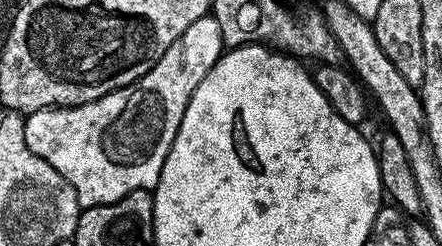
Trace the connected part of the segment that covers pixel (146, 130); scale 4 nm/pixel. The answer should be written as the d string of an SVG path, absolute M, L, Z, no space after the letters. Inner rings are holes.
M213 17L198 19L192 25L188 25L188 29L184 34L182 34L181 37L167 49L164 53L164 57L160 57L158 64L154 66L147 75L140 77L136 82L131 83L129 87L120 87L112 93L102 95L96 101L92 101L91 103L81 103L79 107L45 107L43 111L29 112L29 115L25 118L28 149L32 149L32 153L44 157L44 161L48 161L52 164L52 166L74 186L76 193L78 194L78 202L83 208L98 207L102 203L115 203L133 191L153 189L158 186L158 178L162 172L162 166L168 157L168 153L172 149L172 141L180 129L180 121L184 117L184 109L188 105L192 93L198 88L200 81L204 81L204 77L212 70L212 68L214 68L218 63L218 60L222 58L223 54L224 44L222 42L222 30L220 29L218 22L213 19Z

